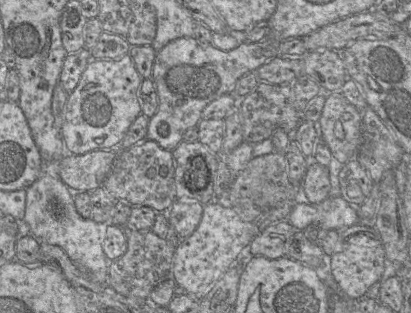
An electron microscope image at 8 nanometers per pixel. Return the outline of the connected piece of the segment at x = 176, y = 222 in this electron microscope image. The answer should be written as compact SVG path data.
M175 200L167 212L169 223L183 238L189 237L198 227L204 205L199 201Z

